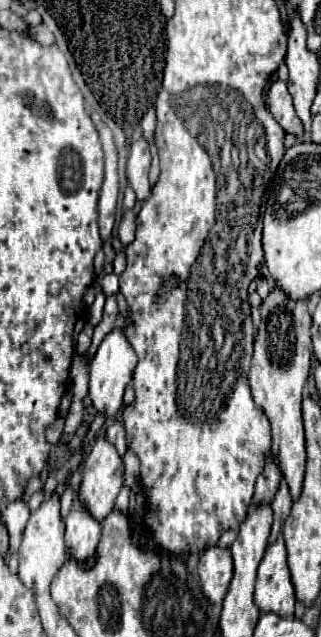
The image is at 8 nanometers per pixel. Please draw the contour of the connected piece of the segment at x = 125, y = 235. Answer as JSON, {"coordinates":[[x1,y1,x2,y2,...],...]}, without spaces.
{"coordinates":[[126,210,120,220,120,226,118,226,118,238,124,246,128,246,128,242,132,242,134,230,136,230,136,214,132,210]]}

